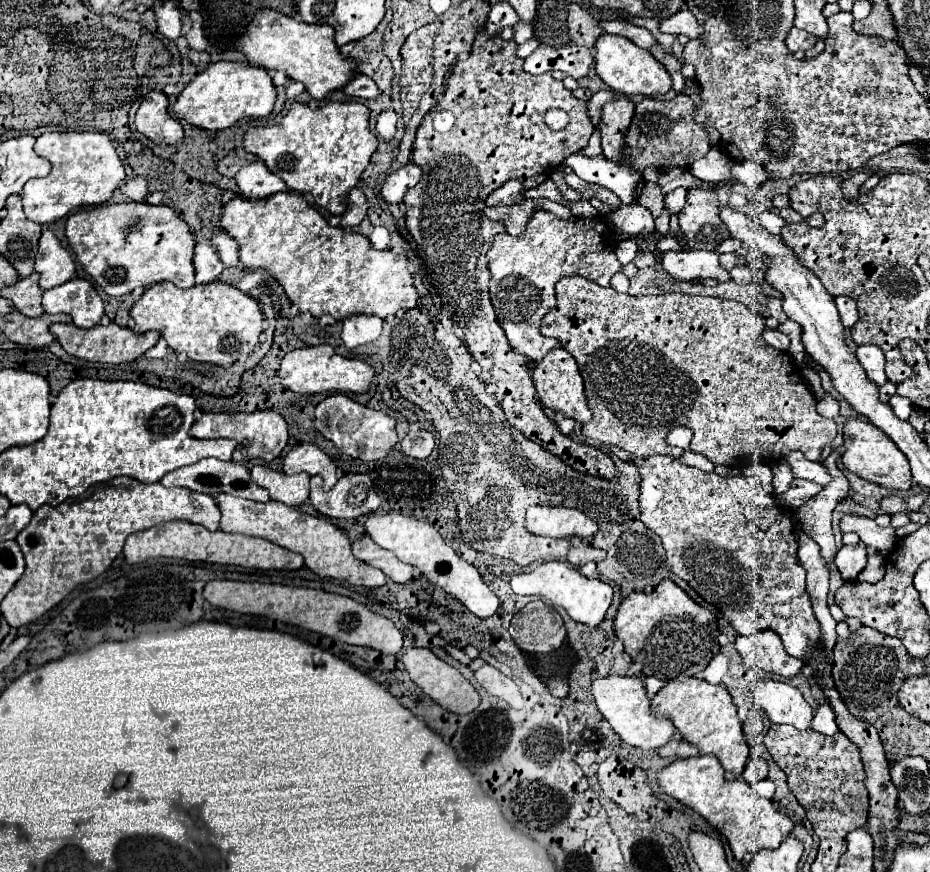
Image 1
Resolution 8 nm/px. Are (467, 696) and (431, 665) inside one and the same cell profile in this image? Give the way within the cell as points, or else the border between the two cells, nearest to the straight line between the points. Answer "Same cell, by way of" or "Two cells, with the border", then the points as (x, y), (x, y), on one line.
Same cell, by way of (446, 682)

